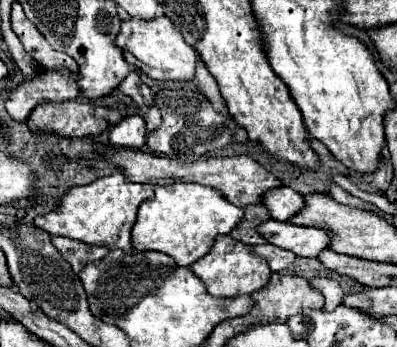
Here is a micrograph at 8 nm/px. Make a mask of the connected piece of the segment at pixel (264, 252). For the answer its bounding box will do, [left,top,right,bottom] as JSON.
[252,243,296,271]

